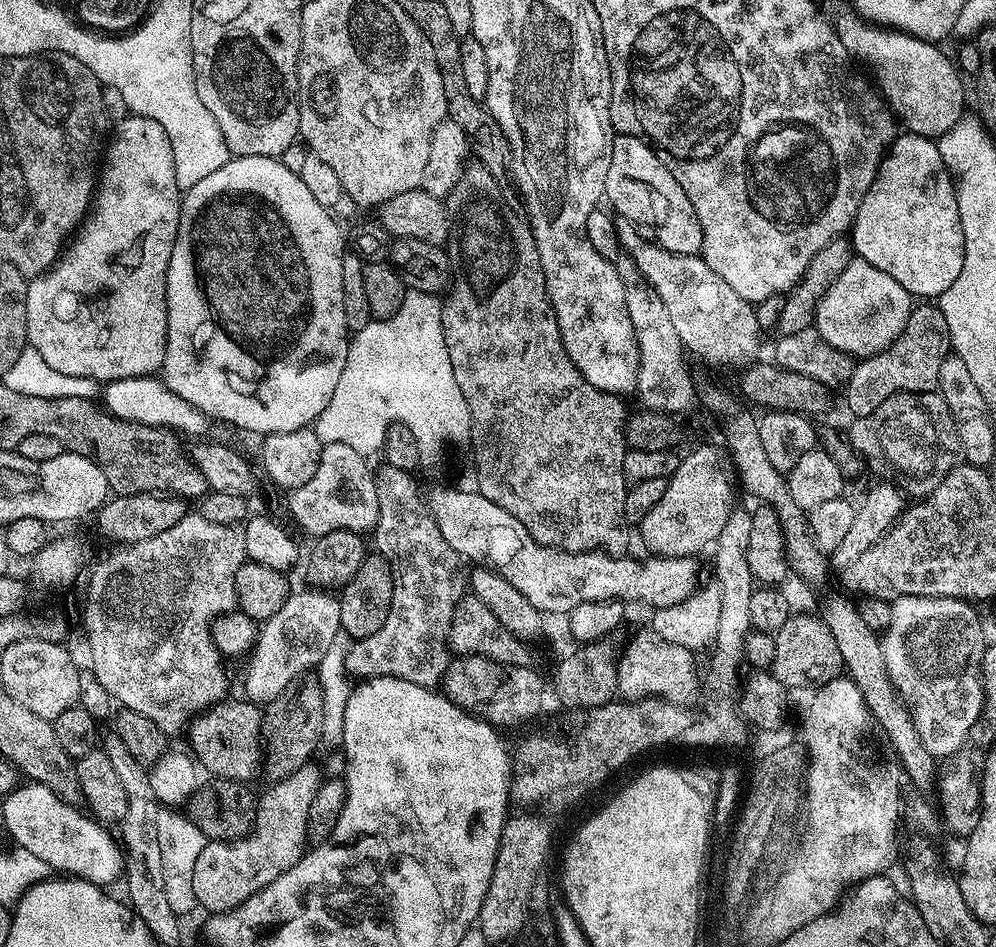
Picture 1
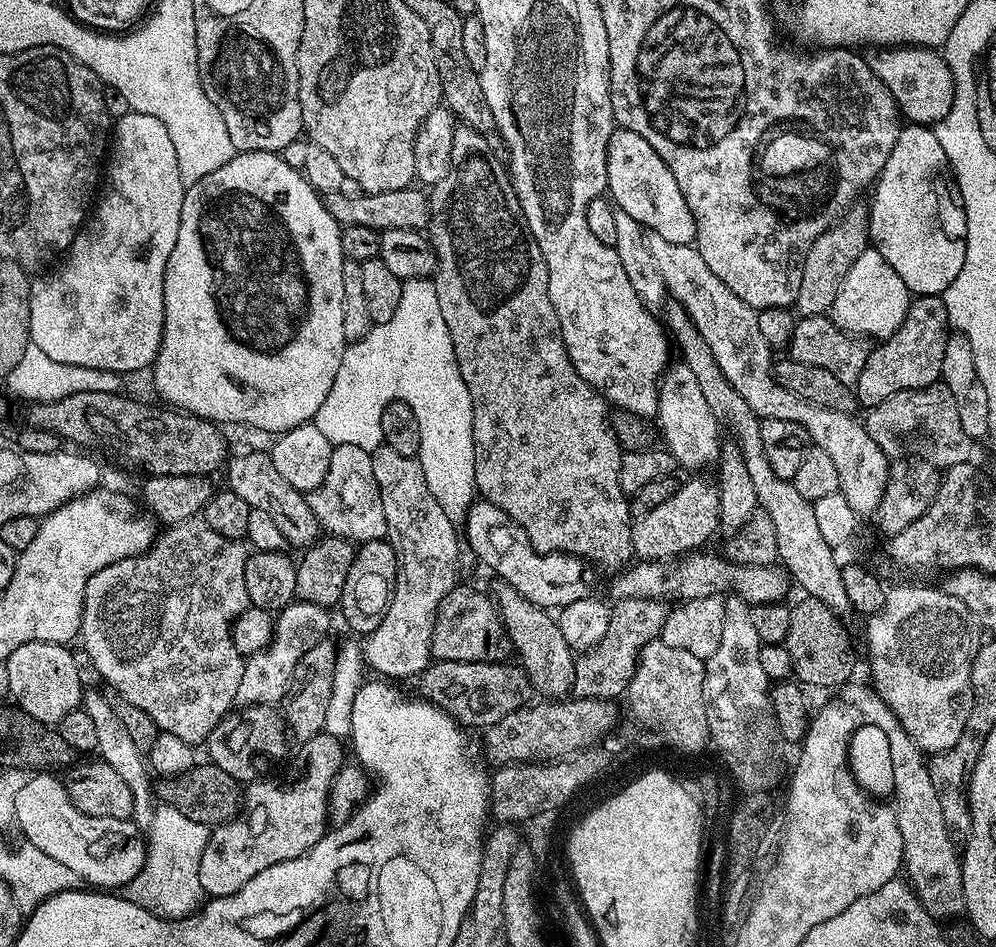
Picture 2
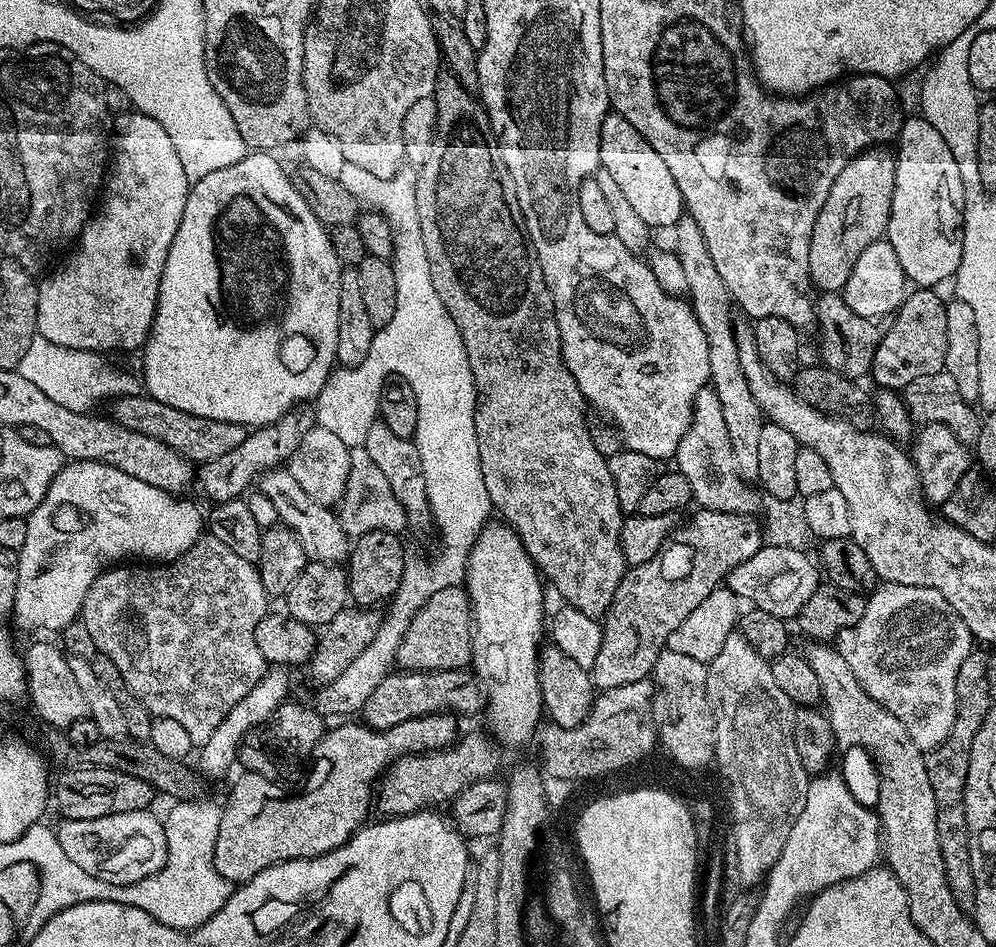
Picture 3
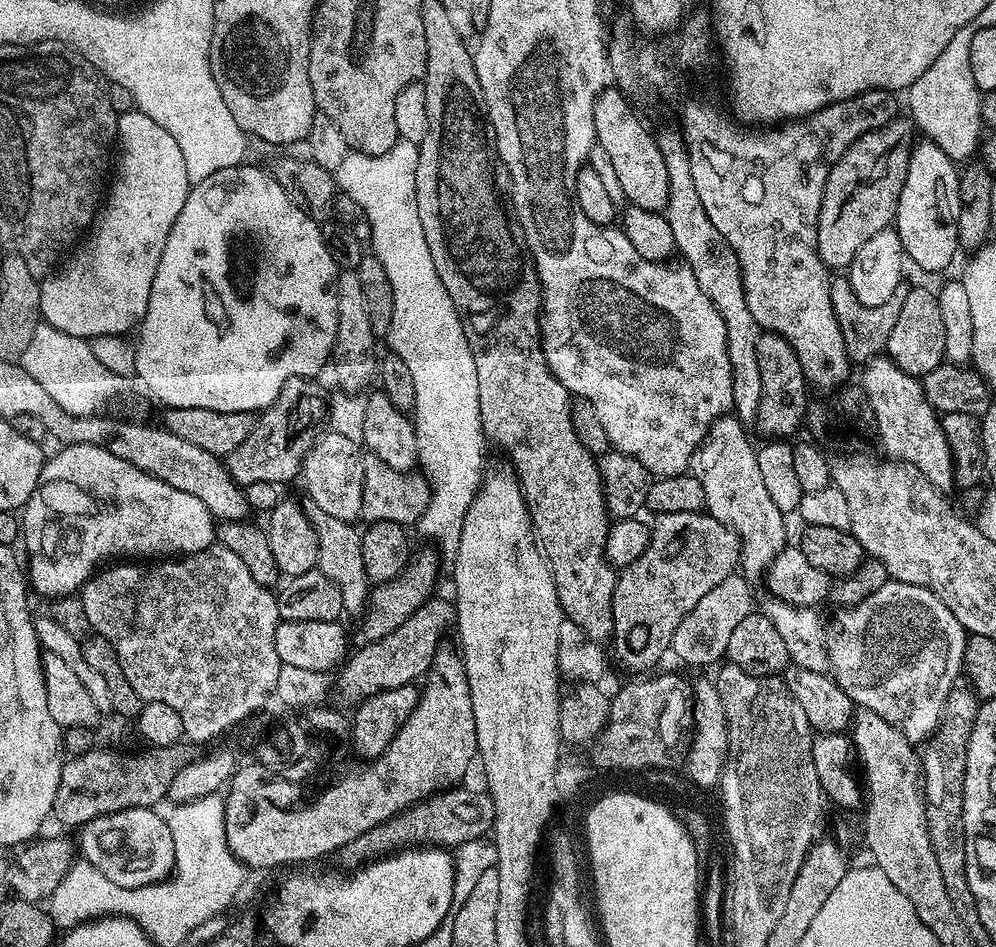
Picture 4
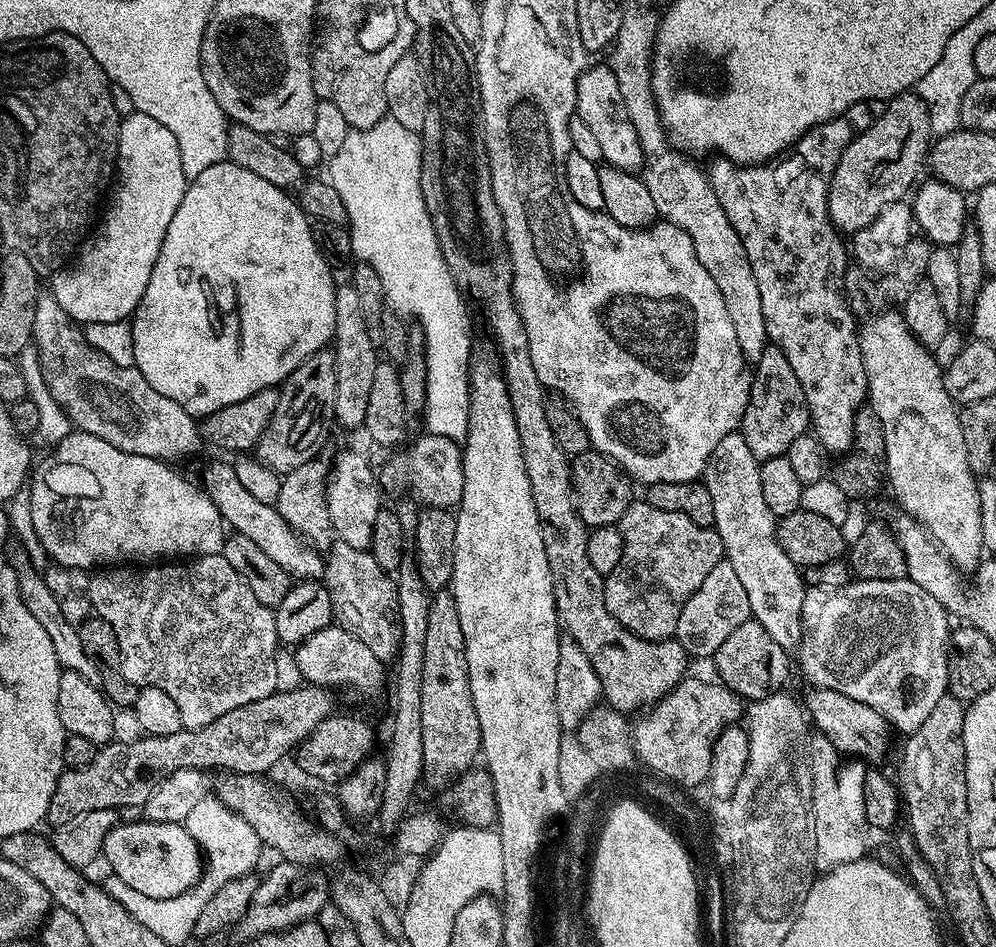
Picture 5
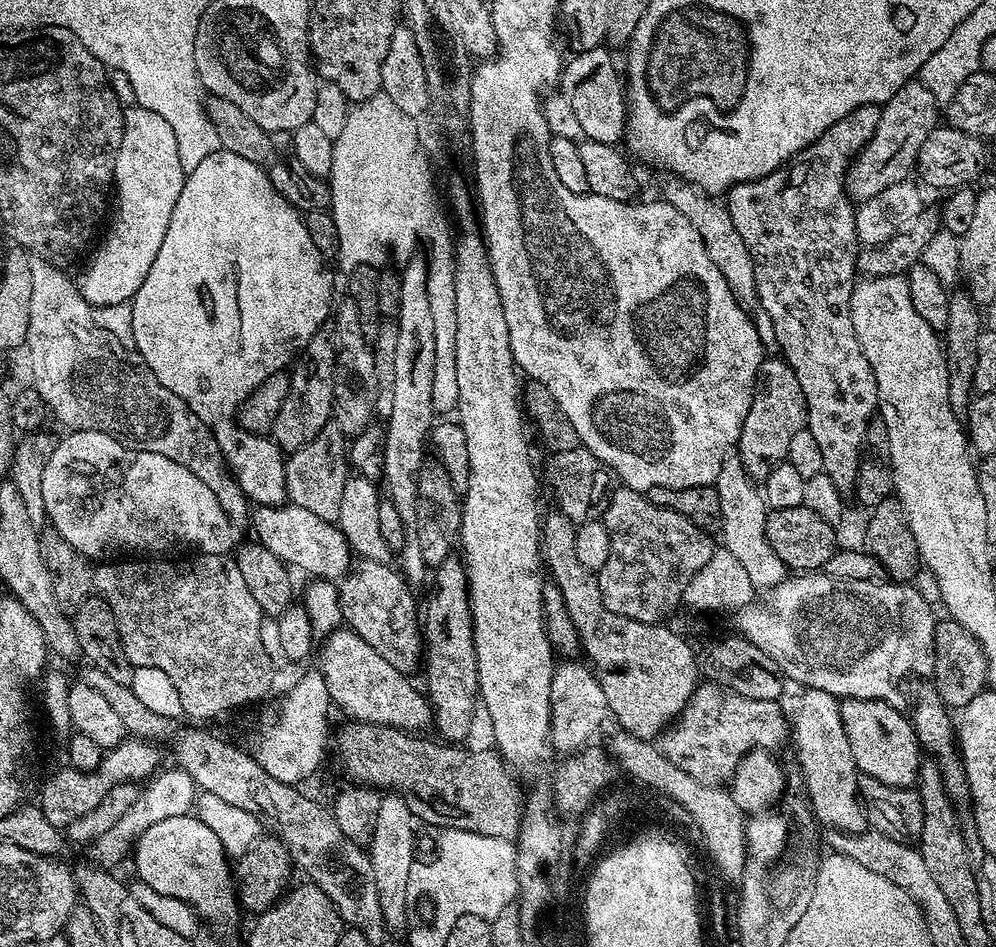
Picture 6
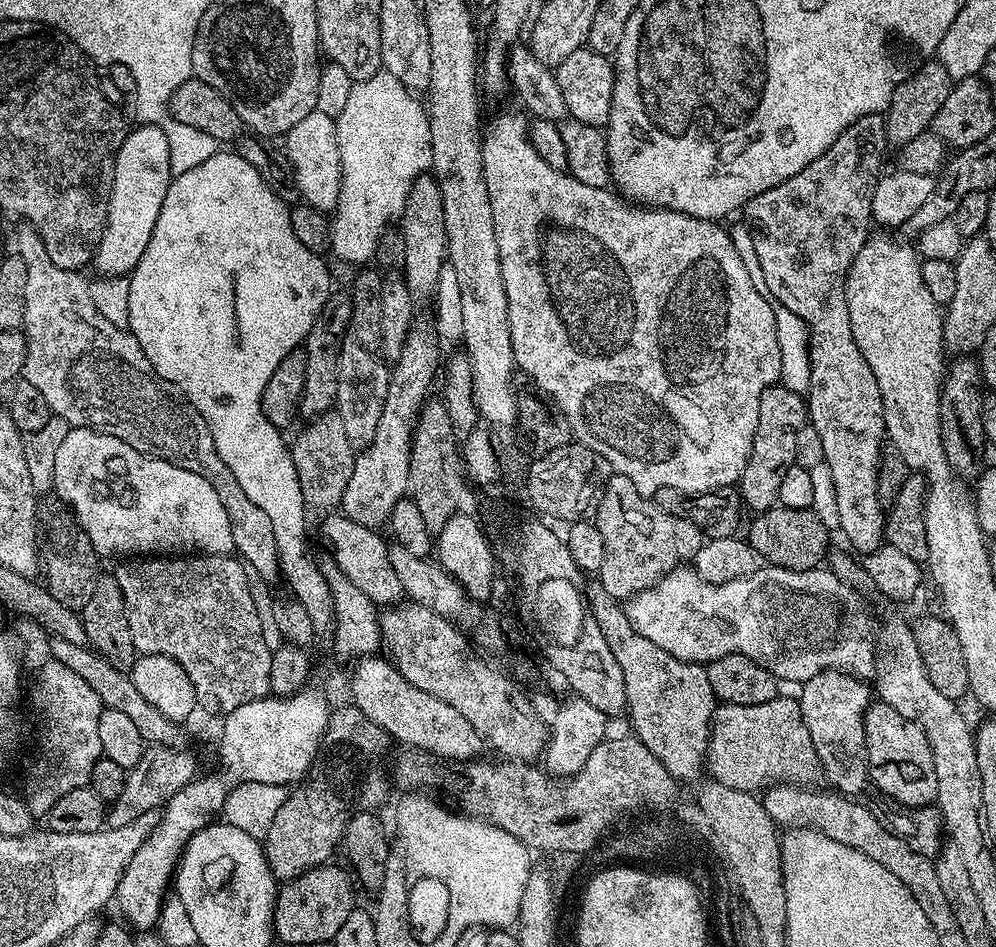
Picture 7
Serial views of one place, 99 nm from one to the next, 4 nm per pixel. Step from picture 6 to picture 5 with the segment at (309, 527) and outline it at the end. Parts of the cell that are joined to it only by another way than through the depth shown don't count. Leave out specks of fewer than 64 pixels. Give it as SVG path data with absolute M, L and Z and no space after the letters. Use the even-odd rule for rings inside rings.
M216 460L209 466L208 477L202 480L202 487L214 502L214 506L218 506L225 525L235 535L250 538L250 542L257 544L271 560L278 562L278 566L282 566L282 570L286 570L289 576L297 581L320 580L323 577L325 557L321 553L319 556L316 553L319 551L280 517L275 503L267 504L254 498L254 494L250 494L250 490L242 486L242 475L239 471L235 472L230 465Z

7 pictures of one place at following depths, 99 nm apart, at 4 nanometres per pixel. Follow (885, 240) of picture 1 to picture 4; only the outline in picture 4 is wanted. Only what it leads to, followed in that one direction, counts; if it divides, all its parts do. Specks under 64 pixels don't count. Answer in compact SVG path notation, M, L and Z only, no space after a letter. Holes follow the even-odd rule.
M924 138L913 143L906 182L902 182L902 194L898 198L894 227L904 247L905 257L911 263L913 260L924 272L940 272L950 267L960 248L960 172L952 164L955 164L953 157L947 156L933 140Z

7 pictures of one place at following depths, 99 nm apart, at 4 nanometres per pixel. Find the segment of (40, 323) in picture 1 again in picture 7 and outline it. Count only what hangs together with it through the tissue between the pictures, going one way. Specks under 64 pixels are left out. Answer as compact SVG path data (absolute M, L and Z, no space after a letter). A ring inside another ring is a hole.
M141 123L139 127L129 131L116 155L108 221L94 257L94 268L104 278L128 276L136 269L142 254L146 254L146 246L150 246L150 234L154 234L154 224L162 214L162 202L166 202L166 190L173 178L166 134L157 124Z

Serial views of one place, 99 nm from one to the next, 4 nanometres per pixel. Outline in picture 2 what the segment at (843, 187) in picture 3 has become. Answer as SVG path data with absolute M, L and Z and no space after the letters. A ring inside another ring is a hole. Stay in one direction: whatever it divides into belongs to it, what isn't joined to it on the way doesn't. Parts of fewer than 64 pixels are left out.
M856 202L810 246L810 254L806 254L806 262L802 266L802 286L798 290L798 298L794 305L800 316L822 316L831 313L834 298L838 298L838 290L842 290L842 278L854 266L858 254L869 247L867 203Z

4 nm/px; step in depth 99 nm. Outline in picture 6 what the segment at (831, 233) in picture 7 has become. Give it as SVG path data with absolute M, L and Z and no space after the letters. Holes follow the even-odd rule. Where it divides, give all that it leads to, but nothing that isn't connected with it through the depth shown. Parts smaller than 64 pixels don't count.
M867 104L858 106L846 118L834 122L823 132L817 140L812 141L799 157L771 172L769 176L763 176L760 180L747 180L744 184L736 184L728 189L726 193L726 207L730 218L734 222L734 230L742 234L746 242L746 250L750 250L750 258L754 262L754 282L756 283L756 298L759 307L764 307L768 320L772 323L772 332L780 343L782 358L794 370L798 378L798 386L802 386L802 394L806 398L808 407L808 423L806 427L814 439L818 441L818 447L822 453L822 466L828 477L838 486L838 490L845 494L851 493L856 487L856 479L860 473L860 457L868 438L868 423L877 415L880 399L878 398L878 382L874 378L874 370L870 370L870 362L866 362L866 354L862 354L862 346L858 346L858 338L854 334L854 322L850 318L850 298L852 289L858 280L856 271L856 253L858 241L856 238L856 208L848 195L848 189L844 187L844 180L848 177L848 166L853 159L860 155L860 152L874 138L874 132L878 126L881 105Z

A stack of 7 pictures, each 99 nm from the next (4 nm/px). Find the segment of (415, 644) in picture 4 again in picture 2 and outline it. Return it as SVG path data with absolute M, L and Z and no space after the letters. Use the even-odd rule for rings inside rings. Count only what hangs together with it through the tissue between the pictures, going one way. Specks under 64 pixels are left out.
M464 582L442 598L432 627L432 655L436 660L450 662L478 662L489 659L492 647L502 640L502 625L493 597Z

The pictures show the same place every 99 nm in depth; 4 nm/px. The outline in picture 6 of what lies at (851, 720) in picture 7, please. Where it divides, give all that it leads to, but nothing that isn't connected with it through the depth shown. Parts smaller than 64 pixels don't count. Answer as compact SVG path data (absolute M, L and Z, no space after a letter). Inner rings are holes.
M807 688L801 691L793 706L790 708L790 728L793 741L796 740L798 760L806 782L808 804L815 819L819 823L828 824L827 827L837 831L860 833L867 829L867 817L862 811L857 790L859 768L854 762L854 754L850 749L850 740L846 737L845 724L842 722L839 699L828 691L818 688Z

